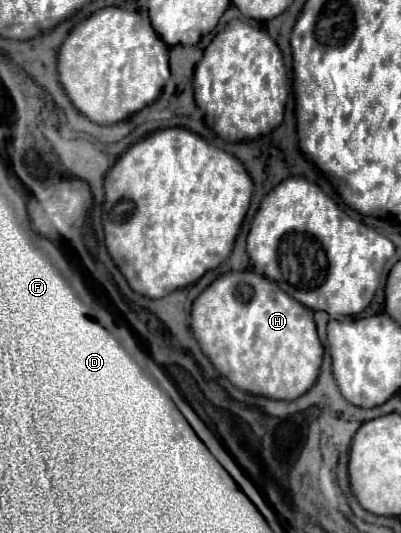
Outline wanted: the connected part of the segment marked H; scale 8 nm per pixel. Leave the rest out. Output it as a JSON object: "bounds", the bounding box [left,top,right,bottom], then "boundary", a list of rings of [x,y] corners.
{"bounds":[190,270,324,400],"boundary":[[[254,270],[216,278],[194,300],[190,326],[214,368],[244,392],[296,400],[318,376],[324,348],[316,334],[314,312]]]}

